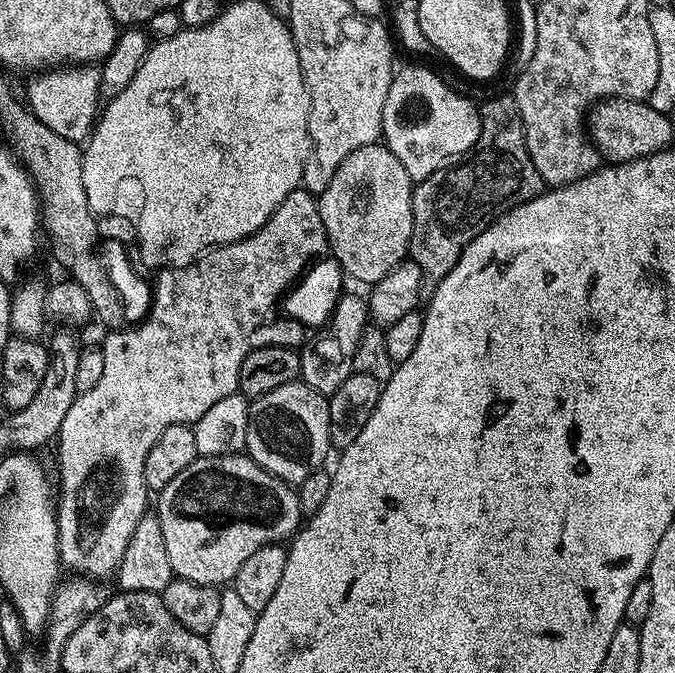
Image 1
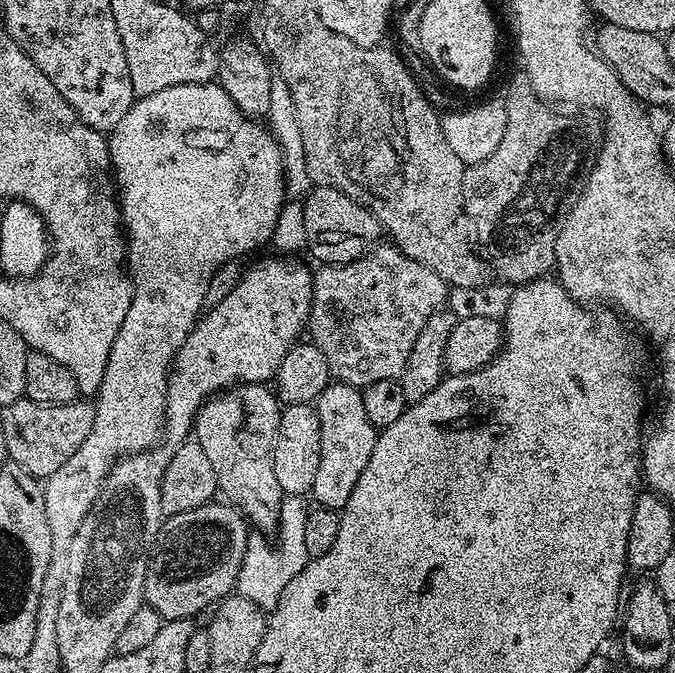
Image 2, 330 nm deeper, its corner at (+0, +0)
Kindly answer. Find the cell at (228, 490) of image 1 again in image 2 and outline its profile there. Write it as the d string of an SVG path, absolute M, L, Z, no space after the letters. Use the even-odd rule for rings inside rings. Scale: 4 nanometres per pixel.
M209 502L194 510L174 514L161 523L160 533L157 534L156 543L152 545L148 557L148 569L144 579L144 604L153 608L166 622L192 620L199 612L207 613L236 587L238 570L242 566L250 530L244 517L231 504L216 503Z

